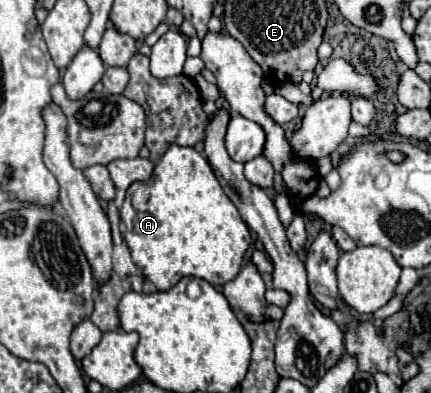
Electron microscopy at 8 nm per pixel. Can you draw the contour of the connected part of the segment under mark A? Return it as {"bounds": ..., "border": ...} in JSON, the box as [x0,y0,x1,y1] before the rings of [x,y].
{"bounds":[120,145,250,291],"border":[[[170,145],[164,157],[156,163],[152,177],[128,187],[120,217],[126,225],[124,241],[132,253],[134,265],[150,283],[156,285],[158,291],[168,291],[182,277],[200,277],[212,285],[224,285],[240,273],[250,247],[250,231],[246,223],[222,191],[206,157],[202,157],[194,147]]]}

